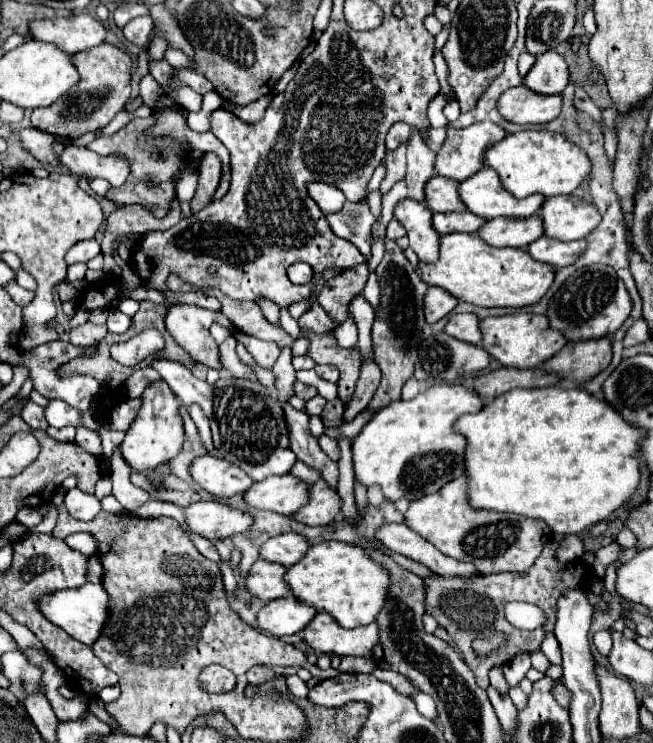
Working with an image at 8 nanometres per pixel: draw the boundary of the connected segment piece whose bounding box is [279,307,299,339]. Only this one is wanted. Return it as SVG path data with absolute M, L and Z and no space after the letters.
M283 307L281 309L281 327L289 333L289 335L293 335L295 339L299 337L299 325L297 325L297 321L293 319L293 317L289 317L289 311L287 311L287 307Z

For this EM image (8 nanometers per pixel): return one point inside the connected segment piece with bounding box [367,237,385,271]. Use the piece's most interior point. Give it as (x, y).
(379, 246)

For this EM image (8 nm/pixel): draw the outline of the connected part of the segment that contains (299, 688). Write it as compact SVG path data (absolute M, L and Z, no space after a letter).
M291 675L291 677L287 677L285 679L285 683L287 683L287 689L295 695L295 697L299 697L299 699L303 699L307 693L309 693L309 689L307 689L307 685L297 677L297 675Z

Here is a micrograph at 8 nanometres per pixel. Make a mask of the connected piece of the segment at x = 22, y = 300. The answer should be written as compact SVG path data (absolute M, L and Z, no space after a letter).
M17 281L7 283L5 289L7 289L7 293L13 297L13 301L15 301L17 305L21 305L21 307L25 307L25 305L31 301L31 291L27 291L27 289L23 289L21 285L17 285Z

